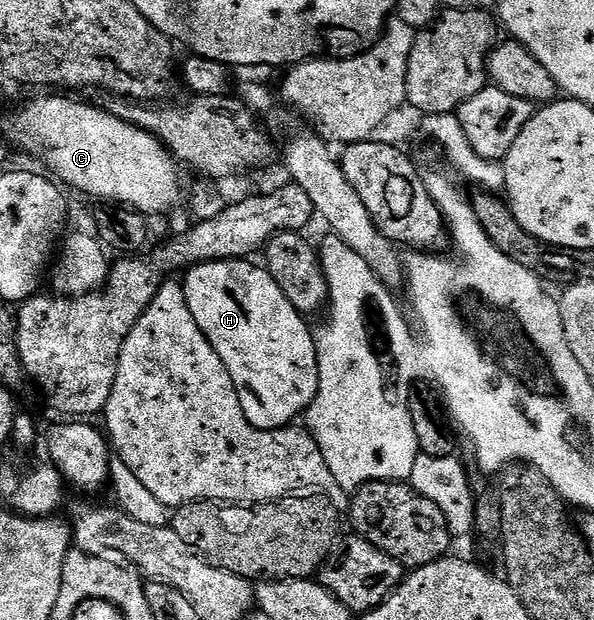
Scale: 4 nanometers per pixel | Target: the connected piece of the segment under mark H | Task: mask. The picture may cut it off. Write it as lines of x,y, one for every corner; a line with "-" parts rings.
241,259
238,261
211,261
201,265
193,265
183,274
182,284
186,295
186,304
190,306
190,315
194,315
194,323
198,323
198,327
202,327
202,335
206,335
210,347
214,347
214,351
218,351
222,363
226,363
226,371
230,371
230,379
234,379
234,387
238,391
238,403
242,403
242,411
246,415
246,419
255,429
279,431
291,426
295,422
292,421
295,417
303,418
308,412
310,403
314,403
314,395
318,395
316,339
313,330
311,328
308,330
308,325
304,322
307,321
305,314
298,312
290,303
290,299
286,299
286,295
282,295
282,287
278,287
278,283
274,283
267,268
260,263
255,265
254,262
255,260
252,259

